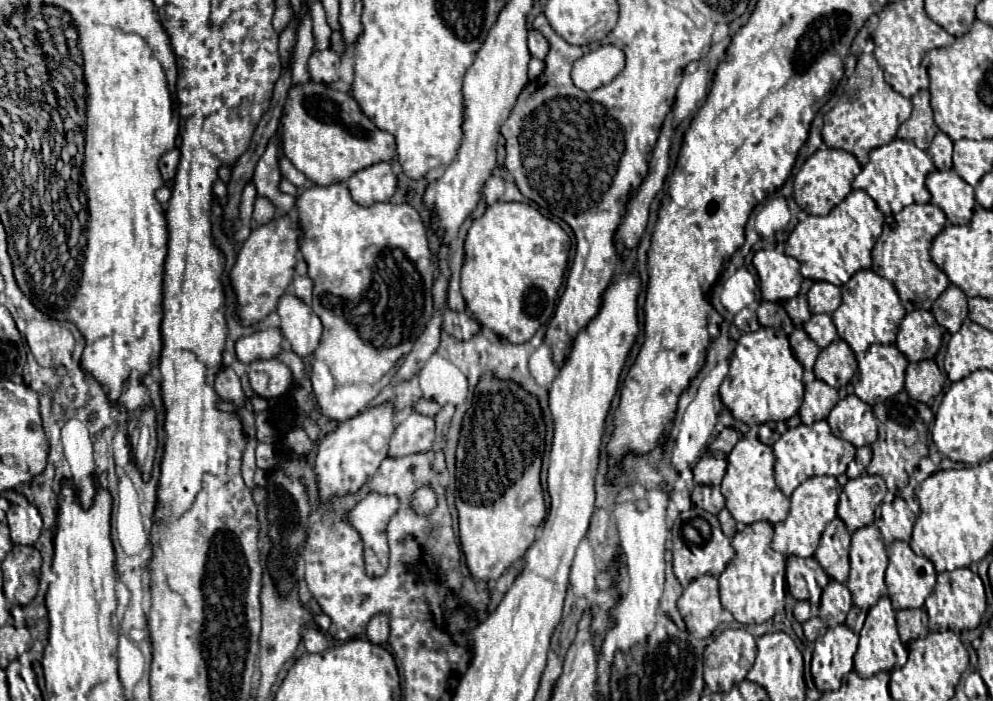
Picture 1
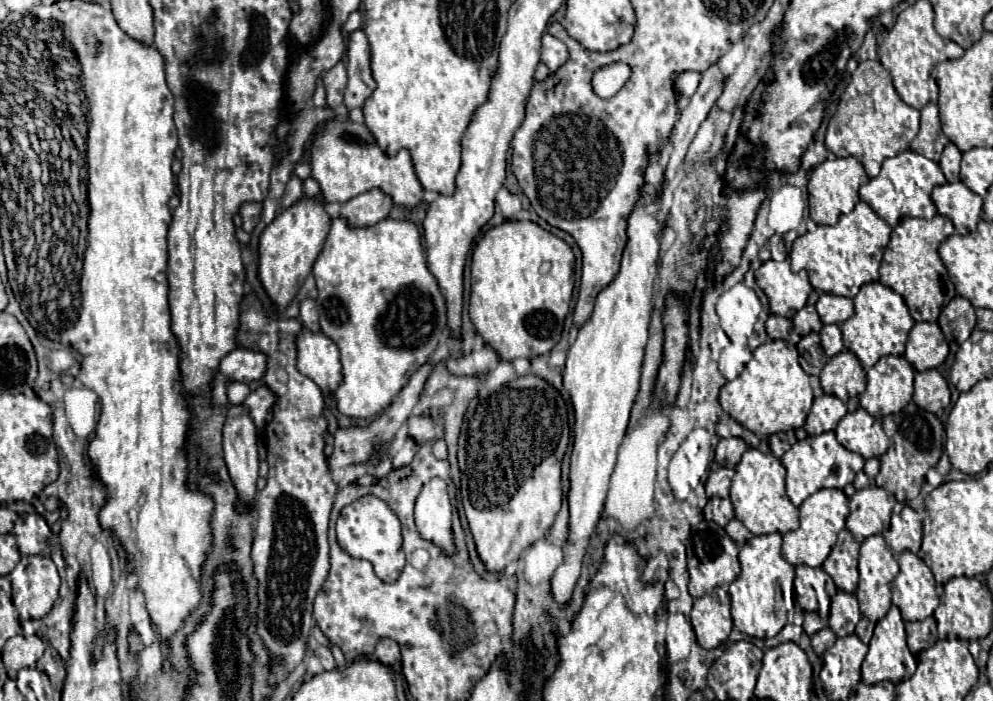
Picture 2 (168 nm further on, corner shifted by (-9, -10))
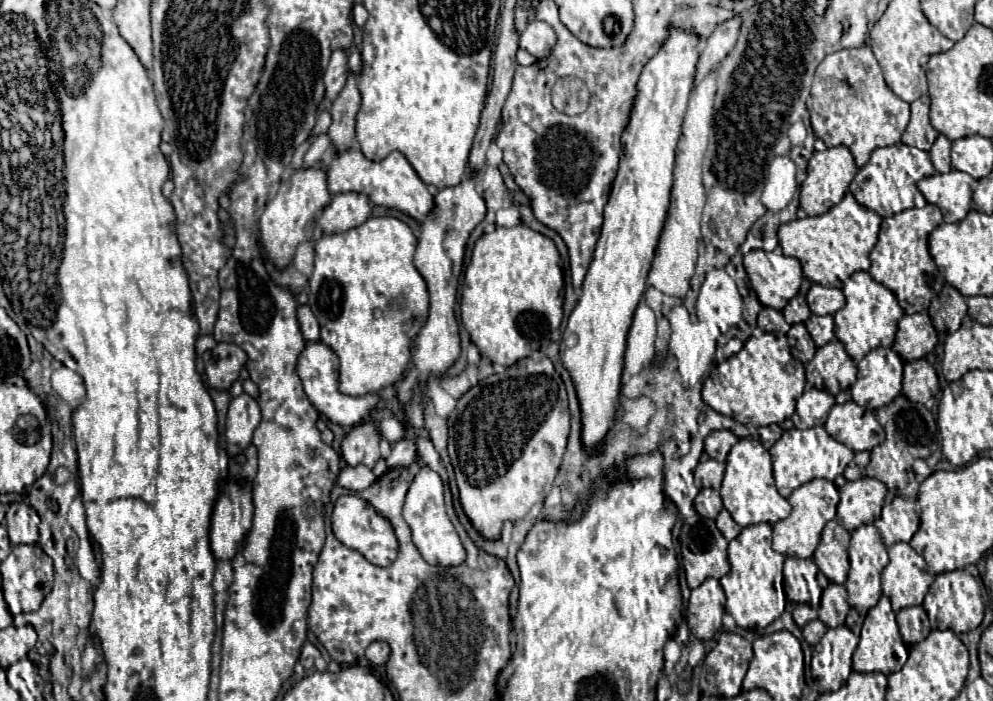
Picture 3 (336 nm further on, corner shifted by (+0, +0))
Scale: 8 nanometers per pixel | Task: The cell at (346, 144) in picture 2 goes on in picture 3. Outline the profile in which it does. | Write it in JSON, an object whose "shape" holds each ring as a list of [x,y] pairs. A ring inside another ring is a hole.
{"shape":[[[360,150],[336,152],[332,162],[326,166],[326,172],[328,172],[330,194],[338,194],[338,192],[366,194],[372,204],[400,210],[410,218],[414,218],[418,224],[422,224],[422,218],[430,214],[430,206],[434,206],[434,196],[428,192],[426,184],[418,178],[410,162],[400,152],[388,154],[382,162],[366,160]]]}

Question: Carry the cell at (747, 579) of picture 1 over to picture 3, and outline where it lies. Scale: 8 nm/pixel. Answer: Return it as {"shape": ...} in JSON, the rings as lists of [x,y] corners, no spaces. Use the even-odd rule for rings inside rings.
{"shape":[[[754,524],[746,526],[730,544],[728,560],[732,570],[720,578],[720,584],[726,592],[726,612],[736,620],[740,628],[746,630],[764,630],[784,611],[792,614],[793,606],[787,606],[787,597],[783,586],[783,564],[785,556],[772,550],[772,526]]]}

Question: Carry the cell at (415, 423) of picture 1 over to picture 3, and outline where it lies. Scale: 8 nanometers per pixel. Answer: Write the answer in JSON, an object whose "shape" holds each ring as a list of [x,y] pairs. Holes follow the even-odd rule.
{"shape":[[[402,438],[392,444],[392,454],[386,458],[388,468],[402,468],[402,466],[412,466],[418,460],[418,452],[414,446],[412,438]]]}

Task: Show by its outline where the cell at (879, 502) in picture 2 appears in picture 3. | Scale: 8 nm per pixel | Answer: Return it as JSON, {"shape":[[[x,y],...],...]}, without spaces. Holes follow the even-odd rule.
{"shape":[[[862,476],[860,480],[846,482],[840,488],[836,522],[842,524],[848,532],[862,524],[872,524],[882,510],[886,492],[886,486],[876,478]]]}

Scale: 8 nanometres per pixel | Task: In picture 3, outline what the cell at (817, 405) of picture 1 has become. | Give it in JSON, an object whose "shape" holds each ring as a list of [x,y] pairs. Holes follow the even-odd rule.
{"shape":[[[810,388],[800,396],[796,410],[792,414],[792,422],[800,430],[806,430],[812,426],[822,426],[834,404],[836,402],[834,402],[832,394],[828,394],[826,390]]]}

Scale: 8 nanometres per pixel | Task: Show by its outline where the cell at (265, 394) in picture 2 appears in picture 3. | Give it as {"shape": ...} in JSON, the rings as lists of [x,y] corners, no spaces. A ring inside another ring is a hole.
{"shape":[[[246,392],[232,398],[228,406],[228,418],[226,418],[226,450],[228,456],[238,456],[250,442],[256,426],[260,424],[260,408],[258,402],[248,396]]]}

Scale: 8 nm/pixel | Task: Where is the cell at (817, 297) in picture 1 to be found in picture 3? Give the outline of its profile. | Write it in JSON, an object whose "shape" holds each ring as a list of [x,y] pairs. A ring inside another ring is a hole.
{"shape":[[[812,284],[806,300],[812,314],[836,314],[846,304],[842,290],[820,286],[820,284]]]}

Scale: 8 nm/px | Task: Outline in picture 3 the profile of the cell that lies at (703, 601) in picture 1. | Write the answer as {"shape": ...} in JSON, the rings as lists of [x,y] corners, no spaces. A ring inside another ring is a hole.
{"shape":[[[716,578],[704,580],[692,590],[685,619],[692,634],[700,640],[712,640],[722,626],[724,616],[724,590]]]}

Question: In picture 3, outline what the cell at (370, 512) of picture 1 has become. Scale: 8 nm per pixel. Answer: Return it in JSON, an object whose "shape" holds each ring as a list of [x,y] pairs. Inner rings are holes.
{"shape":[[[346,494],[338,498],[334,506],[334,514],[332,514],[332,530],[344,546],[360,552],[376,566],[388,566],[398,556],[398,540],[394,536],[390,522],[384,516],[380,516],[366,500],[358,498],[356,494]]]}

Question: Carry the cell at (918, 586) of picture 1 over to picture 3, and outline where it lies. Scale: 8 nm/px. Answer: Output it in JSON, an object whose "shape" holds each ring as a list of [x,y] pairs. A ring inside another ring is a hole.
{"shape":[[[896,542],[888,548],[888,554],[890,562],[882,572],[882,592],[890,598],[892,610],[922,604],[932,584],[924,558],[906,542]]]}

